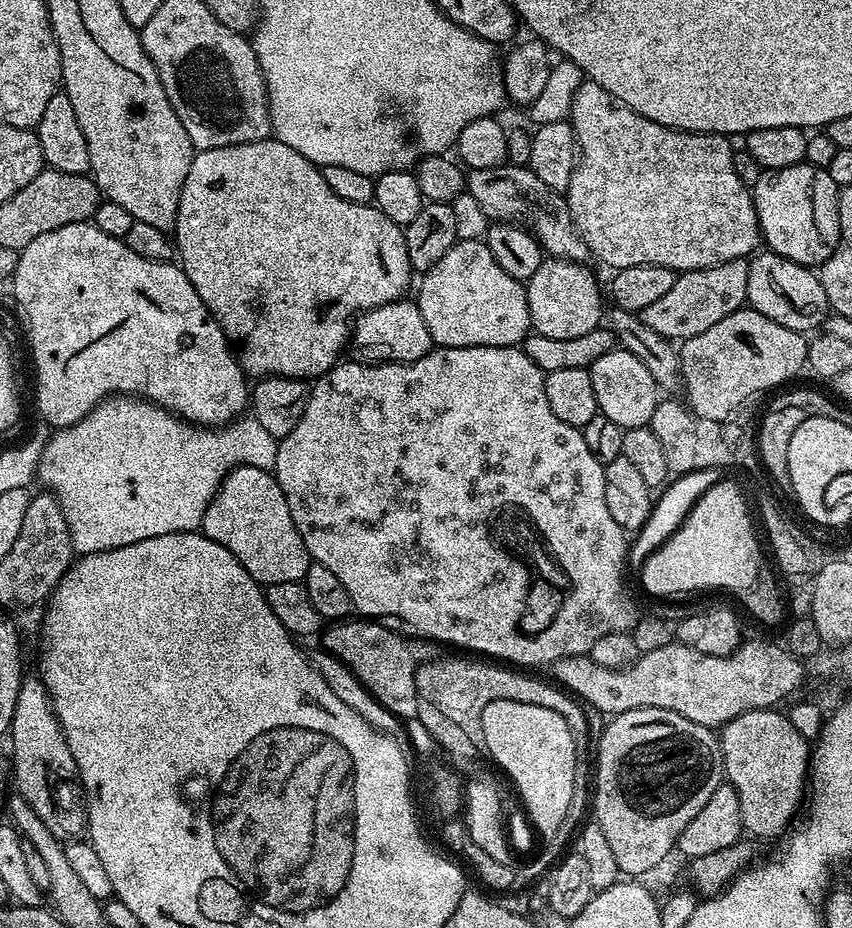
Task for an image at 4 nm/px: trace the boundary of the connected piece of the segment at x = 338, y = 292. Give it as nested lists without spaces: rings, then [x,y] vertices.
[[[269,138],[234,146],[206,148],[193,155],[190,174],[186,174],[178,202],[174,248],[178,253],[178,267],[184,271],[186,278],[190,278],[190,286],[194,286],[198,298],[202,298],[202,302],[208,307],[208,313],[216,319],[225,336],[238,349],[240,366],[245,373],[252,378],[292,376],[295,380],[307,381],[308,376],[319,378],[336,367],[341,359],[340,351],[343,348],[345,351],[349,343],[350,325],[355,317],[371,308],[401,299],[407,293],[404,291],[412,277],[414,280],[414,271],[410,258],[407,257],[404,231],[401,225],[390,222],[390,218],[386,218],[386,214],[382,214],[372,204],[346,202],[346,198],[338,198],[338,194],[334,194],[334,190],[326,186],[324,173],[317,165],[298,154],[298,150],[286,146],[278,139]]]

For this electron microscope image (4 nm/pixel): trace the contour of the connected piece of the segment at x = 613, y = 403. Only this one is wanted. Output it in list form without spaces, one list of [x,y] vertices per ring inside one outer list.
[[[614,347],[602,354],[602,358],[592,364],[590,371],[599,415],[610,418],[610,422],[622,429],[651,425],[658,403],[658,385],[650,370],[646,370],[646,366],[642,366],[642,362],[634,358],[634,354],[630,354],[625,348]]]

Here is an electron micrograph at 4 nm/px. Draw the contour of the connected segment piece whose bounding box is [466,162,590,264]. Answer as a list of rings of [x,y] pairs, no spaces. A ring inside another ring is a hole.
[[[505,162],[490,170],[467,169],[466,190],[470,194],[474,194],[476,201],[482,205],[482,211],[488,215],[489,221],[519,222],[536,237],[541,249],[549,257],[557,260],[573,260],[579,264],[585,263],[589,259],[590,253],[586,242],[580,237],[570,218],[567,199],[561,193],[550,190],[546,186],[546,182],[542,182],[542,178],[538,178],[532,173],[531,168]]]

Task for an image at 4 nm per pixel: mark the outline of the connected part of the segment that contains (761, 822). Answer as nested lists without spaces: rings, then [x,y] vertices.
[[[755,708],[752,712],[744,712],[738,718],[728,721],[718,732],[718,751],[724,762],[724,775],[727,783],[734,786],[738,802],[742,802],[745,829],[756,836],[779,837],[793,823],[797,815],[796,807],[799,804],[801,807],[805,799],[806,781],[810,776],[809,741],[804,740],[802,734],[794,730],[794,726],[790,726],[788,717],[783,711],[776,711],[780,710]]]

